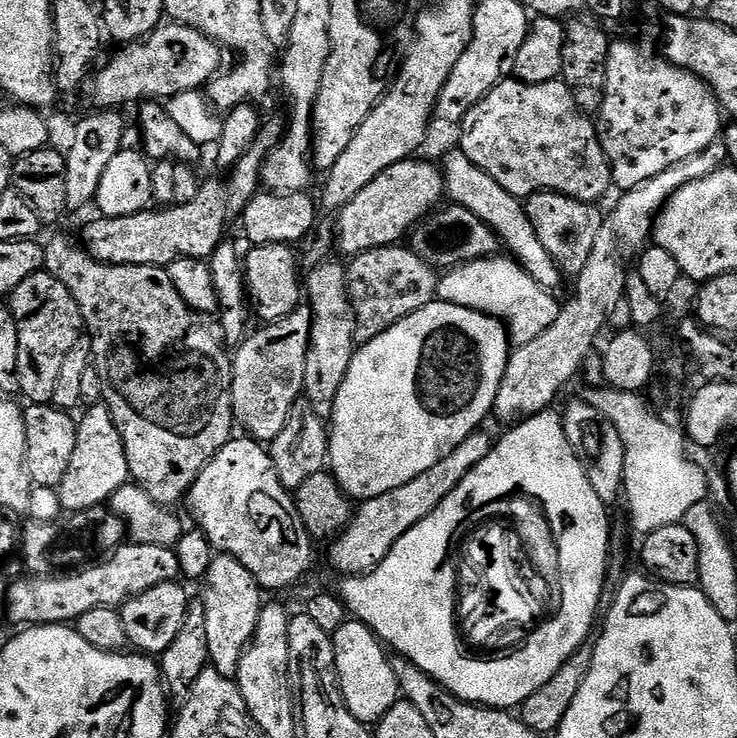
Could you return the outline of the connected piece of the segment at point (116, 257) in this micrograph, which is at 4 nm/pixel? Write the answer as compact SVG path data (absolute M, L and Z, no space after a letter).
M265 119L258 138L231 168L229 176L232 177L225 184L220 180L205 179L191 202L164 206L156 210L160 212L145 210L129 216L95 218L84 228L82 247L103 264L153 264L156 268L167 268L179 260L207 261L225 239L224 231L228 228L232 212L239 213L261 191L260 172L264 169L264 160L268 157L268 151L284 136L285 127L283 119Z

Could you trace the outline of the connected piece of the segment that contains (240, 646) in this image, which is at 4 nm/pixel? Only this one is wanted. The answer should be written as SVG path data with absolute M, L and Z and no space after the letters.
M217 554L214 562L210 562L210 570L204 575L202 587L206 610L206 643L210 645L208 659L218 674L235 677L240 659L244 657L244 652L256 633L262 607L262 589L254 574L250 574L242 562L223 554Z

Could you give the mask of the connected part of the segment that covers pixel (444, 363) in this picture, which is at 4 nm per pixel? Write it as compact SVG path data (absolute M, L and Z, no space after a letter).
M433 302L427 304L422 310L402 318L390 330L378 334L368 344L359 345L350 362L350 370L346 374L346 382L342 382L342 390L338 390L338 398L334 402L332 419L330 421L330 435L328 437L328 458L330 461L330 471L340 483L340 489L345 496L356 502L373 500L378 498L378 494L386 494L386 490L398 490L398 486L406 486L418 474L426 474L430 466L438 466L446 454L450 454L461 444L472 432L481 427L480 424L487 416L493 415L492 407L498 398L498 388L502 386L504 371L508 366L510 355L510 341L508 329L493 316L487 316L474 310L466 310L462 306L445 304L443 302Z

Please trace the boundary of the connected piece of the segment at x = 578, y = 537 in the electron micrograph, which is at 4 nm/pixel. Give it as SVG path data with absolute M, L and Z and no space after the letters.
M549 410L540 412L536 416L521 419L519 423L509 427L505 432L508 433L501 440L497 439L493 443L490 454L486 454L486 458L482 458L482 462L478 462L478 466L474 466L474 470L470 470L470 474L466 474L466 478L462 478L462 482L458 482L458 486L454 486L454 490L450 490L450 494L446 494L446 498L442 498L442 502L430 515L422 518L422 522L418 522L418 526L406 530L406 534L402 534L402 538L398 538L398 542L394 542L394 550L390 550L390 554L386 554L386 558L376 569L372 572L365 572L363 576L340 576L338 580L340 582L338 595L343 600L344 606L348 609L349 613L372 629L376 633L376 637L387 645L393 653L405 656L407 660L414 662L414 666L418 666L423 672L430 674L430 678L434 678L445 690L453 692L460 700L469 700L471 704L482 704L486 708L516 710L526 702L526 698L530 698L530 694L534 694L534 690L539 690L541 686L546 686L546 682L550 682L550 678L554 678L554 674L558 674L561 666L575 652L579 652L581 648L585 647L587 640L584 639L592 632L592 623L596 620L596 611L599 610L600 599L604 596L604 579L610 576L610 531L608 532L609 509L606 507L604 500L598 498L598 494L594 494L594 490L590 486L590 478L586 478L586 470L582 470L582 466L578 462L570 442L566 442L562 416L559 411Z

